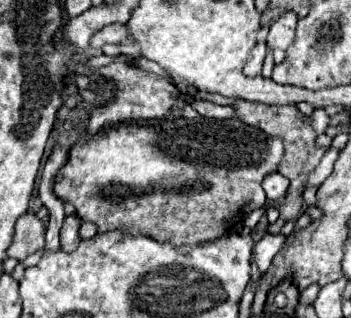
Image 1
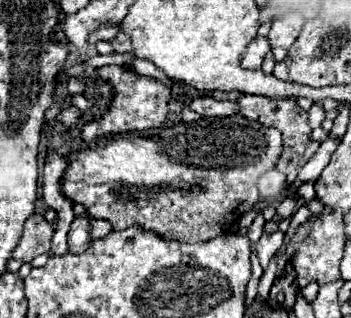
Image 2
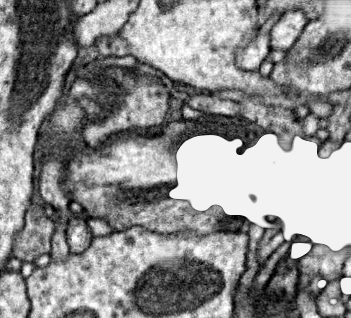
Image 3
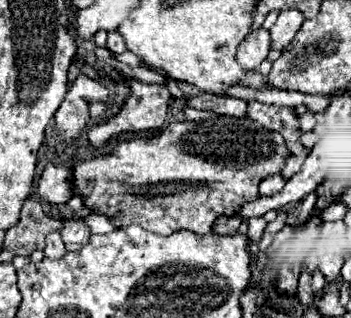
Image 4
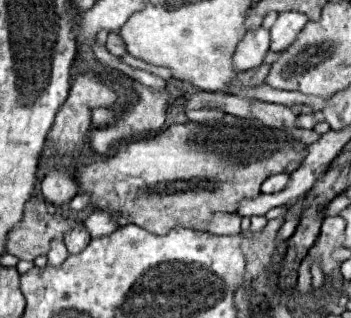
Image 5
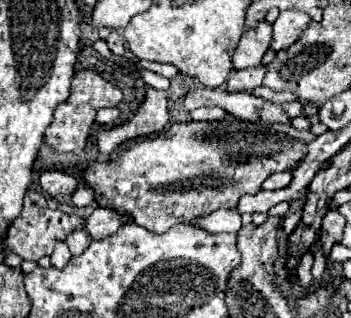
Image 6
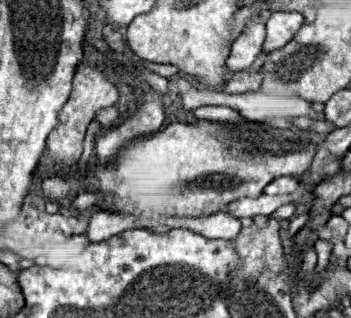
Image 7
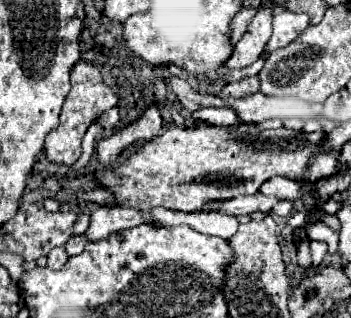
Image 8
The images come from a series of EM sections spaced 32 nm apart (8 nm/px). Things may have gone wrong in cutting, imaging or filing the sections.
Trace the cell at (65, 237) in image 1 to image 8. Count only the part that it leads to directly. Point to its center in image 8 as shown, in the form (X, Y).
(76, 245)

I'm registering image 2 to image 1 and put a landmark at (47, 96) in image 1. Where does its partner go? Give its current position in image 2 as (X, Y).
(35, 95)

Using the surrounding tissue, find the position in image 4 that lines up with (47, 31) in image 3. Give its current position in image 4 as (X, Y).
(43, 27)

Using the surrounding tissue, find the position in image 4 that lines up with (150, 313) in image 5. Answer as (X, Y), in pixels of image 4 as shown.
(152, 314)

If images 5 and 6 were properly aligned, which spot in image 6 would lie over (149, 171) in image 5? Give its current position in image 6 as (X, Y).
(153, 170)

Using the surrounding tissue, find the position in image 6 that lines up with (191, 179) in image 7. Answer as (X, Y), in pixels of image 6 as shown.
(193, 177)

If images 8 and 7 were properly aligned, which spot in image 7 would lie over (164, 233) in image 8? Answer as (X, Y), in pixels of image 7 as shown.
(164, 237)

